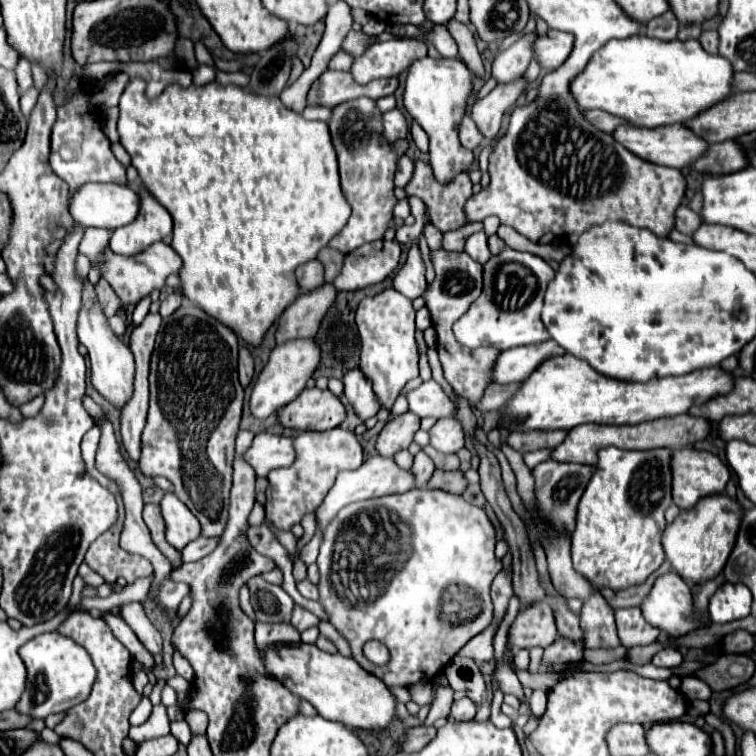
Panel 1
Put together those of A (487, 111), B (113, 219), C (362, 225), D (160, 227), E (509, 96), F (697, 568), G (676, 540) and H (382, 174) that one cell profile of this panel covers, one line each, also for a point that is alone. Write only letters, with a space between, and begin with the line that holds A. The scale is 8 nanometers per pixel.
A E
B
C H
D
F G

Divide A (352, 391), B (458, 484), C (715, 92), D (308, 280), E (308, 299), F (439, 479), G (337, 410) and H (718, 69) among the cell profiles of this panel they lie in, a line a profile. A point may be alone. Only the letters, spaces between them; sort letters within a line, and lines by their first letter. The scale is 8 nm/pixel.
A
B F
C H
D
E
G

